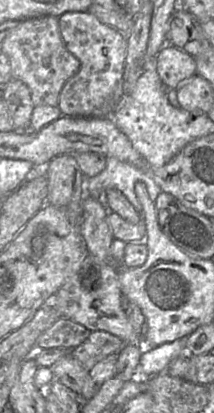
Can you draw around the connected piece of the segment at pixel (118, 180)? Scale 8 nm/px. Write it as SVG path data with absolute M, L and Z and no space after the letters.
M106 157L105 169L94 177L85 177L83 189L85 191L87 188L87 194L103 206L105 206L104 192L107 189L116 189L138 212L141 212L142 206L134 190L138 182L145 184L148 196L154 203L162 190L149 174L114 157Z

